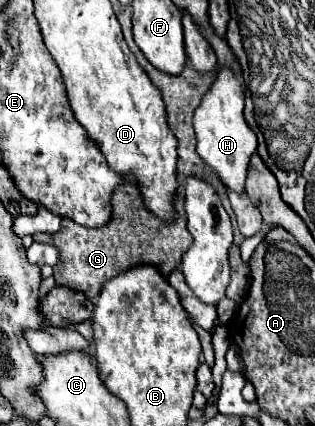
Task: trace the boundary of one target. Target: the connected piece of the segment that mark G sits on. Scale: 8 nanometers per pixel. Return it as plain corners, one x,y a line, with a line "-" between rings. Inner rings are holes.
124,182
112,196
114,216
108,226
86,228
70,218
62,218
62,228
56,234
34,234
34,242
48,242
58,246
62,258
54,266
54,278
58,286
86,294
88,300
96,300
102,284
120,272
150,264
162,270
162,276
168,278
172,270
178,268
182,254
192,246
192,234
186,228
186,210
184,196
178,194
174,202
174,218
164,222
144,206
144,198
138,182

